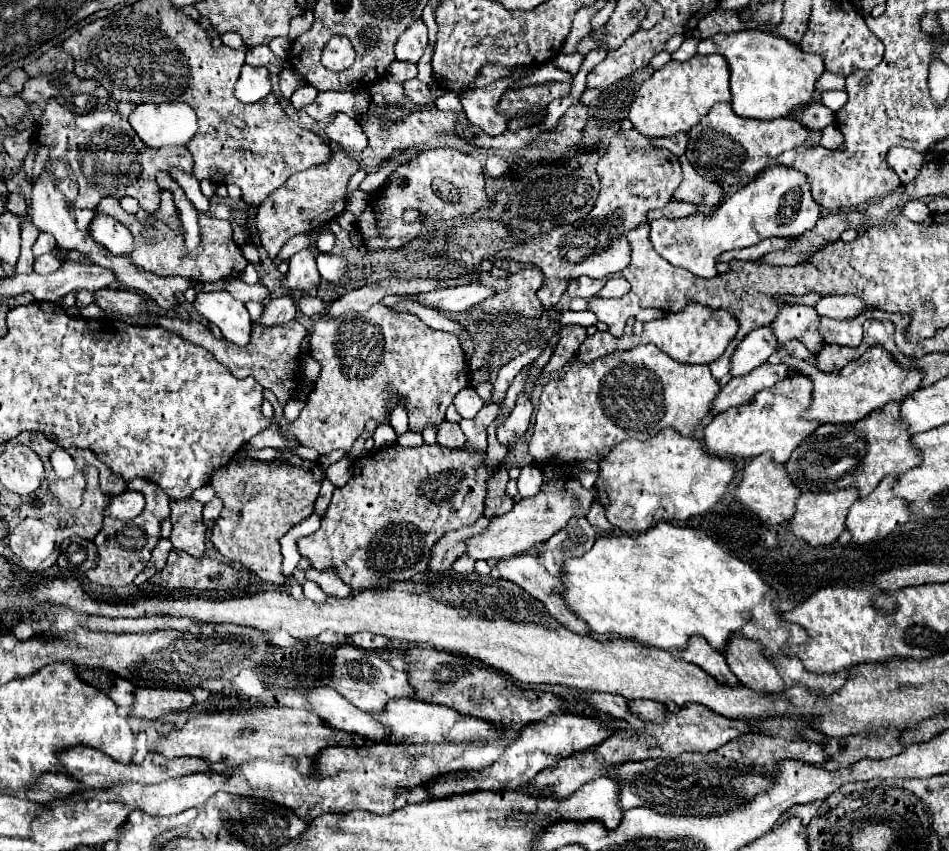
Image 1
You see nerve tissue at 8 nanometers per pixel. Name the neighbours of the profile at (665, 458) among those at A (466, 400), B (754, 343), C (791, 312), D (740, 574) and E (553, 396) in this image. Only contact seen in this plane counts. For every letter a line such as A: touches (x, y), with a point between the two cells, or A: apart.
A: apart
B: apart
C: apart
D: touches (649, 528)
E: touches (647, 439)

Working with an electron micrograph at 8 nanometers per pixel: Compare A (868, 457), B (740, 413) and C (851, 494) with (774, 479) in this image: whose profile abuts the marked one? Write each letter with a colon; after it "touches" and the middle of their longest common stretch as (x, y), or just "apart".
A: touches (791, 478)
B: touches (770, 454)
C: touches (795, 507)

